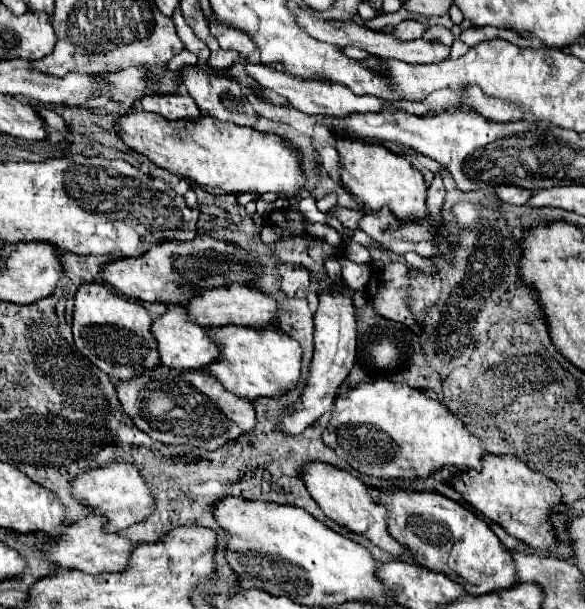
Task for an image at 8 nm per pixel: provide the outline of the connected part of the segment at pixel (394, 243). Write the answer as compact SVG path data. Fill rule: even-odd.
M437 173L435 179L433 179L433 183L431 183L431 187L429 187L429 191L427 191L429 215L425 219L405 219L405 221L399 221L395 215L391 215L391 211L373 211L373 213L363 215L363 219L359 221L359 229L365 231L375 243L379 243L381 247L389 249L395 255L405 255L409 251L415 251L421 257L427 257L427 255L443 255L445 259L449 259L451 257L451 249L449 249L449 245L443 239L439 239L443 199L445 199L445 187L443 187L441 173ZM431 227L433 227L433 233L431 233Z

